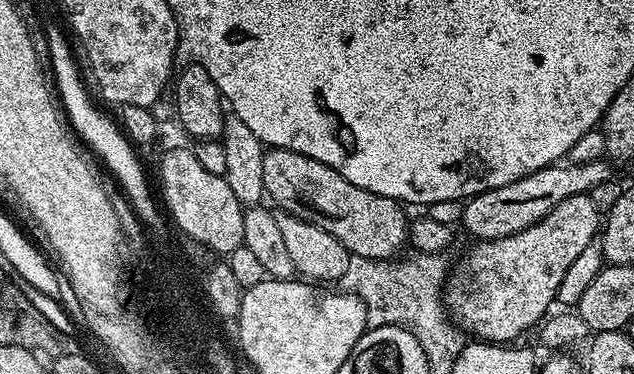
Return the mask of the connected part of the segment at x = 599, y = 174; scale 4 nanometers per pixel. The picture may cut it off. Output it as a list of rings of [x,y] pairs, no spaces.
[[[604,159],[592,160],[586,164],[558,162],[550,164],[543,170],[535,170],[535,174],[527,174],[507,186],[499,186],[495,190],[478,192],[476,196],[464,201],[461,220],[465,228],[474,237],[474,241],[498,240],[511,234],[519,234],[519,230],[527,230],[535,222],[539,222],[559,202],[567,198],[589,194],[593,187],[611,179],[610,165]]]

